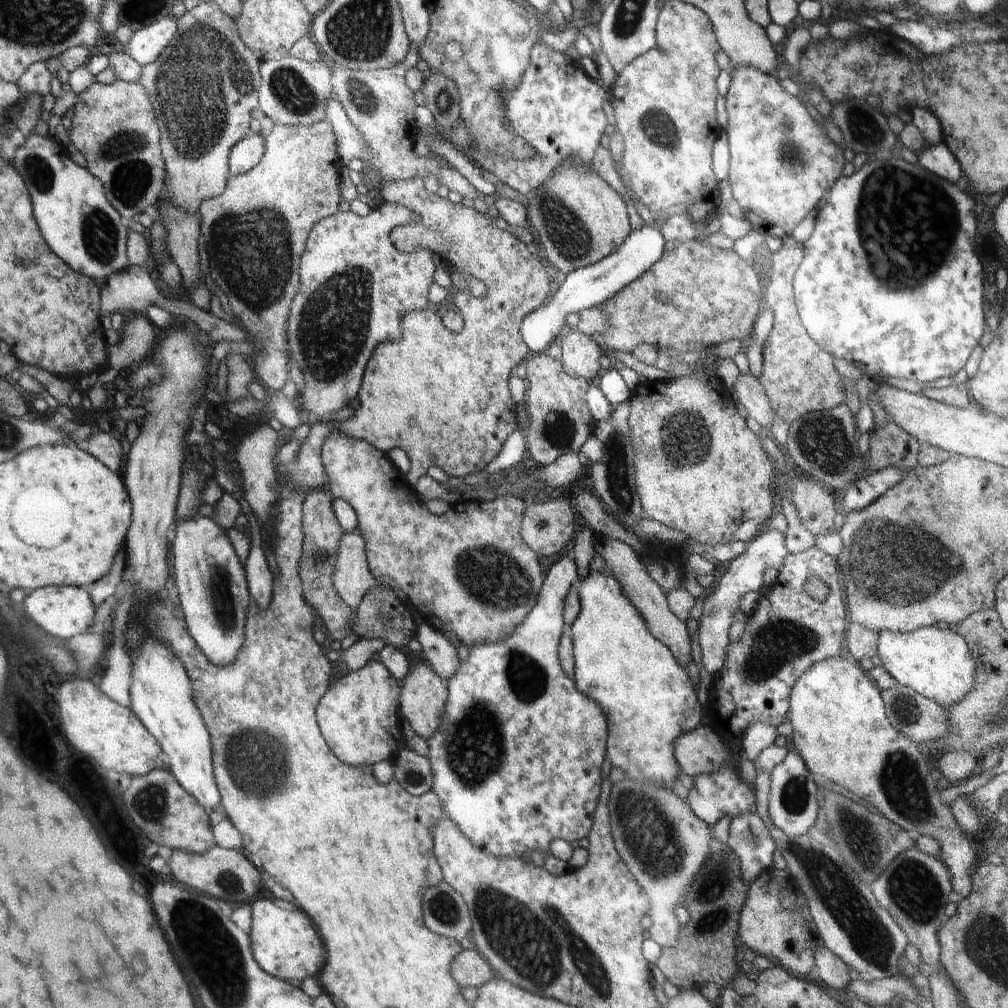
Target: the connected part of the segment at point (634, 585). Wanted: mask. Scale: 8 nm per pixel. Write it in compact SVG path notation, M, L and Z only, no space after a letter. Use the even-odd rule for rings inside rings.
M605 538L600 544L594 545L595 552L604 559L606 564L618 572L617 581L621 591L641 614L650 634L660 642L663 642L672 651L674 658L679 664L685 667L689 660L692 661L689 632L686 628L686 622L680 620L670 610L665 588L647 573L647 570L641 563L640 556L624 540L620 538Z

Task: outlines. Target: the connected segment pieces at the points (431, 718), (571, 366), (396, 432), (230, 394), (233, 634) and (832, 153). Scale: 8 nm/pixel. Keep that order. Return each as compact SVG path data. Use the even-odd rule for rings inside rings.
M420 663L416 668L410 670L405 681L400 683L400 688L400 709L404 712L416 735L428 741L439 729L445 716L449 695L447 683L438 676L438 673L429 664Z
M581 331L568 332L560 342L562 343L562 356L560 360L566 374L571 377L585 378L594 382L603 372L600 368L602 349L590 335Z
M420 177L405 181L384 181L380 191L383 200L404 205L419 218L418 223L398 225L390 231L390 240L398 250L412 252L423 248L436 254L444 252L446 263L481 280L487 289L483 297L475 297L471 293L464 294L464 298L455 298L456 310L460 311L464 320L460 338L456 338L454 332L442 326L442 320L434 314L435 307L428 307L424 312L412 311L412 314L406 314L402 318L400 340L392 342L390 346L376 346L372 358L368 360L362 378L362 388L356 396L360 401L360 408L355 415L346 422L332 424L318 421L310 425L310 433L300 442L298 457L291 467L285 469L290 482L286 494L300 489L304 495L310 490L326 487L321 447L326 439L337 433L366 441L383 453L396 446L402 448L408 454L412 466L406 479L410 486L415 488L419 478L426 474L430 466L438 466L448 477L460 479L480 472L498 456L503 442L518 426L518 405L512 398L509 378L514 373L514 368L526 358L528 351L519 331L520 325L524 317L550 300L551 272L546 272L546 264L542 264L537 255L534 258L534 254L512 234L512 230L498 229L488 214L483 215L474 207L452 203L448 198L439 197L437 193L429 193Z
M234 352L227 354L225 361L228 368L225 398L234 402L240 398L252 397L248 392L248 382L254 378L253 368L250 368L242 355Z
M194 515L191 519L177 524L176 534L172 543L172 566L175 566L176 590L178 600L182 607L183 618L189 635L195 639L196 646L212 660L212 664L218 666L230 666L237 660L237 655L244 644L244 622L246 622L246 610L250 607L250 596L246 588L244 568L240 564L230 540L226 538L224 527L219 527L210 518Z
M737 64L729 70L730 86L725 95L728 113L726 127L729 148L728 178L732 196L755 230L782 239L808 216L828 188L842 177L846 164L843 146L835 145L825 129L818 126L806 110L803 96L787 93L780 80L751 64Z

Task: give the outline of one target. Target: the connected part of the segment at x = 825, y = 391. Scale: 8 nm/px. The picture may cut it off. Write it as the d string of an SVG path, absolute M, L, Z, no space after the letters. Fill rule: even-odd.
M802 244L782 246L766 259L769 271L764 287L764 304L772 309L773 323L762 344L763 369L758 379L775 414L787 421L789 426L803 414L832 410L847 400L847 385L834 366L833 356L818 346L806 332L795 305L793 278L801 263L802 252Z

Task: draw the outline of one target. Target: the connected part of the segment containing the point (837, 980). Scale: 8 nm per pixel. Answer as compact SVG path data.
M822 949L815 953L815 973L813 979L819 982L822 986L830 986L846 995L847 984L850 980L849 966L842 962L833 952Z

